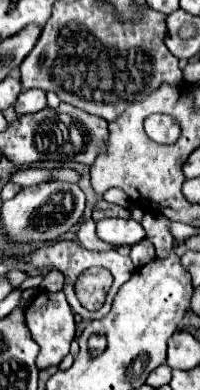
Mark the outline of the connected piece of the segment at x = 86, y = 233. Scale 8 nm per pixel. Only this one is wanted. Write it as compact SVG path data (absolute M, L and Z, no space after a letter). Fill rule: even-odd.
M92 218L87 220L85 224L81 224L81 228L79 228L79 232L77 232L77 238L79 238L82 246L87 249L97 251L117 250L115 246L99 240L99 238L95 236L95 222Z

